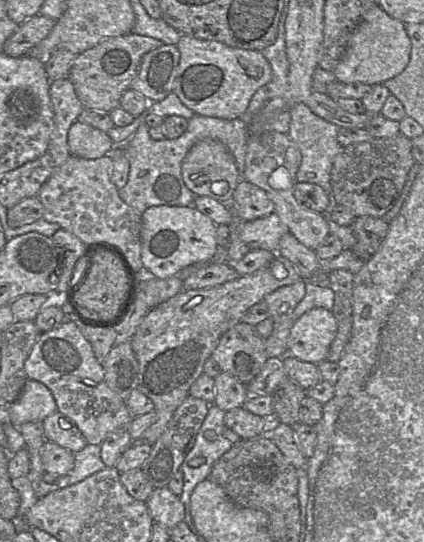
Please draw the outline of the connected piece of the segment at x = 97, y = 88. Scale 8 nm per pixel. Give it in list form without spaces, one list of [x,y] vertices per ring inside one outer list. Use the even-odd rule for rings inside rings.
[[[129,33],[104,39],[77,55],[72,63],[68,79],[83,108],[110,113],[119,107],[123,93],[130,88],[138,73],[142,57],[162,45],[160,40],[152,37]]]

